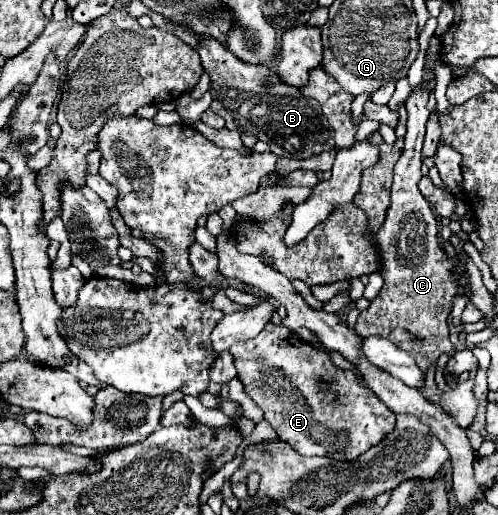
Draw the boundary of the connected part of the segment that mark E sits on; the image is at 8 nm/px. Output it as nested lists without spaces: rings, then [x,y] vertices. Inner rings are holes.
[[[267,323],[261,337],[234,343],[229,352],[247,395],[263,409],[277,437],[301,455],[353,461],[385,439],[395,427],[395,413],[369,387],[361,385],[353,371],[336,367],[325,353],[305,343],[285,325]],[[317,379],[333,383],[333,391],[321,391]]]

